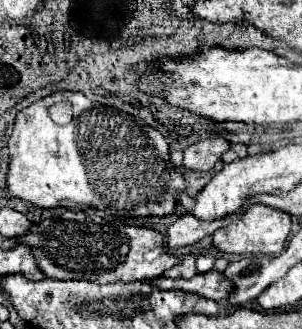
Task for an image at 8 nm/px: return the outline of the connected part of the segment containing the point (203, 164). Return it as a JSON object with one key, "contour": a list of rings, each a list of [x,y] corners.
{"contour":[[[224,137],[198,141],[184,151],[184,167],[192,171],[210,171],[228,149],[230,143]]]}

